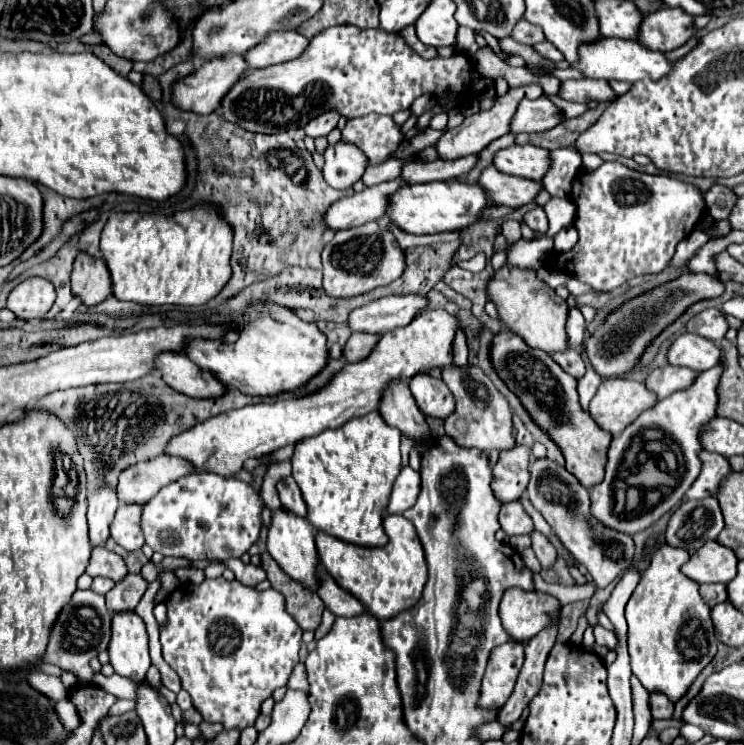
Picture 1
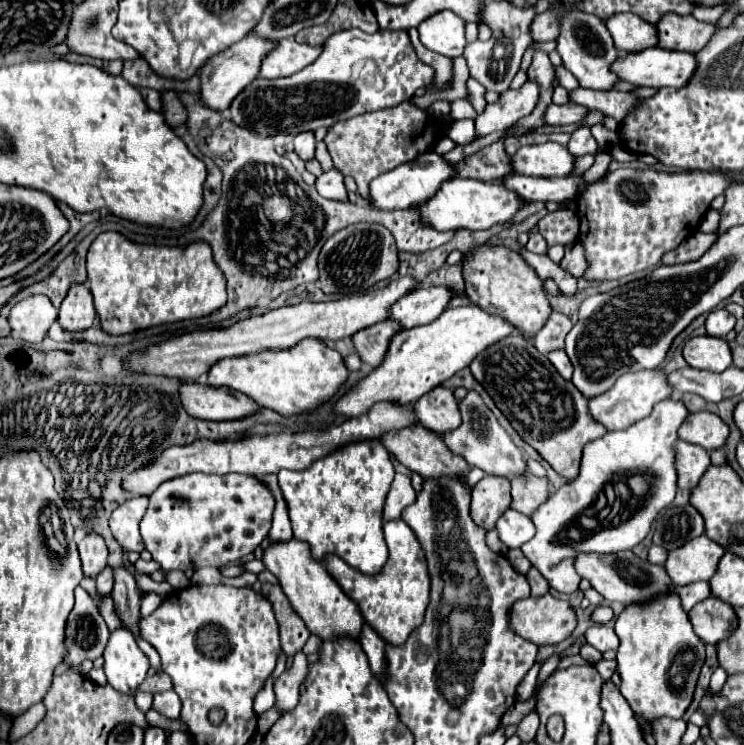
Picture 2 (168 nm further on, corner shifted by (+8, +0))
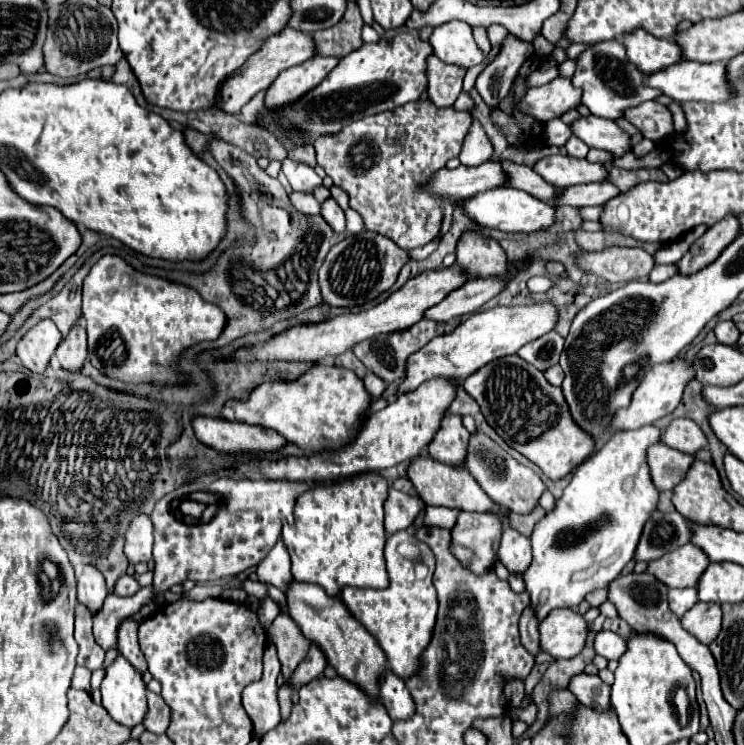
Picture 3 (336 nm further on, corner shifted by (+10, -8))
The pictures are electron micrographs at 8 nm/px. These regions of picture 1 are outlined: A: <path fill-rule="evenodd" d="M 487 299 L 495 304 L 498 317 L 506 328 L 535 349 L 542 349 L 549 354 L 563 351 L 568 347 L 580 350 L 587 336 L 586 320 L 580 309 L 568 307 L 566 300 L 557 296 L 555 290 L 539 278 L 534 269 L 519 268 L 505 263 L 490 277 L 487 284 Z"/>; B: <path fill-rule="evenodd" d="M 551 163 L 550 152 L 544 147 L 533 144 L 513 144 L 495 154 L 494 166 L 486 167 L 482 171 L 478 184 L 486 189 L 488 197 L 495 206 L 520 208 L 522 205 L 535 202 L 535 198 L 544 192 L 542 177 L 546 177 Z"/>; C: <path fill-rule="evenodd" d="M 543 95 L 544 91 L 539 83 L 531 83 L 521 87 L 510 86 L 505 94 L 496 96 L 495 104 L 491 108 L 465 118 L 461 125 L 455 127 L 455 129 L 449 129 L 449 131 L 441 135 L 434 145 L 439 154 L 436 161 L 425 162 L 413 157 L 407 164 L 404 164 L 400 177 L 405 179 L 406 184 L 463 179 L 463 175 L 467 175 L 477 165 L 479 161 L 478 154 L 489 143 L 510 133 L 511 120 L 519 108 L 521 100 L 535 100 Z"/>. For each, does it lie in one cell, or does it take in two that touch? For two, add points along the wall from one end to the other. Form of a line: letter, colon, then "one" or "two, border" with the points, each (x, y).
A: two, border (570, 308), (565, 322), (566, 344), (568, 346)
B: two, border (494, 165), (503, 172), (541, 181)
C: two, border (477, 154), (467, 154), (451, 159), (439, 158)

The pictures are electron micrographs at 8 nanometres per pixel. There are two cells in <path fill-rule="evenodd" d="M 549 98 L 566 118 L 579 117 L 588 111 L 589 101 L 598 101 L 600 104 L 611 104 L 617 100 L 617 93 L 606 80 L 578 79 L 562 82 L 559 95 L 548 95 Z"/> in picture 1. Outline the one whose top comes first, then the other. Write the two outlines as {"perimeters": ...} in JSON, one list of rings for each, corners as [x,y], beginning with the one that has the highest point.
{"perimeters":[[[[578,79],[562,82],[559,97],[574,103],[589,103],[598,101],[600,104],[611,104],[617,100],[617,93],[606,80]]],[[[548,95],[546,96],[549,98],[561,111],[566,118],[575,118],[579,117],[583,113],[588,111],[588,105],[586,103],[574,103],[565,101],[559,95]]]]}

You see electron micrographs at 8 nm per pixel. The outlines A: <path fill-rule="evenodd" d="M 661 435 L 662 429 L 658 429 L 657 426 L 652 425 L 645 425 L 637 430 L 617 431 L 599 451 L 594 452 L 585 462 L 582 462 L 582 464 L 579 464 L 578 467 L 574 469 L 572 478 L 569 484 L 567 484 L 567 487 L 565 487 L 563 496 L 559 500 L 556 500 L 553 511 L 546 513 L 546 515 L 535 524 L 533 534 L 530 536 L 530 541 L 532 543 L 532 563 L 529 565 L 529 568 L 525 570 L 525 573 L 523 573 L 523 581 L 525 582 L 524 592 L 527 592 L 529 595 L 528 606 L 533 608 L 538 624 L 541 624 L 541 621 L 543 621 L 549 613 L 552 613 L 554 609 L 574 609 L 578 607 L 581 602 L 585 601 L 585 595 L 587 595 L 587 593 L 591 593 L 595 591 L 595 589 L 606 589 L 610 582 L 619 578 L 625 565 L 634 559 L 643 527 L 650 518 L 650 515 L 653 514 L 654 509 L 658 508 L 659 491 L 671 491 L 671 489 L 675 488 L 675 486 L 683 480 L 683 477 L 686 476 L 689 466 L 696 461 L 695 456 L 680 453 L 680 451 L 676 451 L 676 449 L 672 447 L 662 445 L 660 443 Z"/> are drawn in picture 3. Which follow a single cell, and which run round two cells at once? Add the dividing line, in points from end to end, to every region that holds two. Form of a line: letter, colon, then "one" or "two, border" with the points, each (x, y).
A: two, border (659, 442), (651, 444), (645, 450), (648, 473), (658, 491)

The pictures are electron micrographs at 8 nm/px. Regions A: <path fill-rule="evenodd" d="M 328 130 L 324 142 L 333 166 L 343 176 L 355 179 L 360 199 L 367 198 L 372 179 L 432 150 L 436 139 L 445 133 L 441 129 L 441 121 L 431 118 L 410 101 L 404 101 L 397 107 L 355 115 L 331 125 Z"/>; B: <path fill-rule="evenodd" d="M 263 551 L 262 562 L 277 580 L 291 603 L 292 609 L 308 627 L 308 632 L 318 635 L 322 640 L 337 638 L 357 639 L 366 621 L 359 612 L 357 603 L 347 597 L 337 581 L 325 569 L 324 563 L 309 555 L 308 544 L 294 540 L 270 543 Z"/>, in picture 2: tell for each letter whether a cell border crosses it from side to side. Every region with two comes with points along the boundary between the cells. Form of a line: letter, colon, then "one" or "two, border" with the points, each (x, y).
A: one
B: one

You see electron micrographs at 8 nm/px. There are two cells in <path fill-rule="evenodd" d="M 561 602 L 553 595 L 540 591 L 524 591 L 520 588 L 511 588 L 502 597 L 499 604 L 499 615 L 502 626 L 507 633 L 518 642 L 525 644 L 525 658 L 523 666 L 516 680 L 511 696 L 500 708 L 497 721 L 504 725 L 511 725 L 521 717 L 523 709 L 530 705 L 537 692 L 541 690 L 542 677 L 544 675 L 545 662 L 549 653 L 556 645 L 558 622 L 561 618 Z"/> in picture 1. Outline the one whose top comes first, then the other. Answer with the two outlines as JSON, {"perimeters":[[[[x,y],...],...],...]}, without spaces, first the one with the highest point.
{"perimeters":[[[[511,588],[500,601],[499,615],[507,633],[527,644],[539,632],[560,622],[561,608],[561,602],[548,593]]],[[[558,624],[539,632],[525,644],[525,658],[523,666],[516,680],[511,696],[500,708],[497,721],[504,725],[511,725],[521,717],[523,709],[530,705],[537,692],[541,690],[545,662],[549,653],[556,645]]]]}

